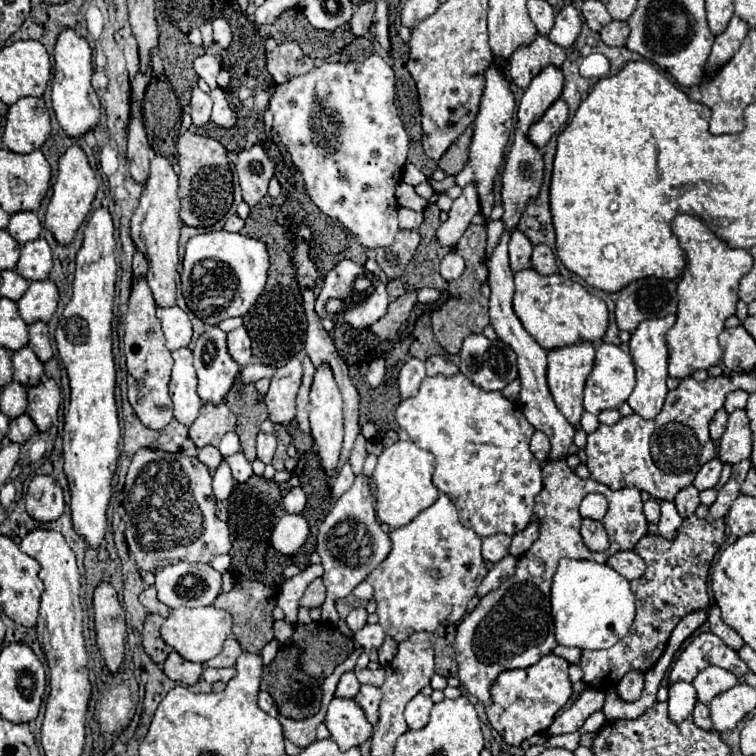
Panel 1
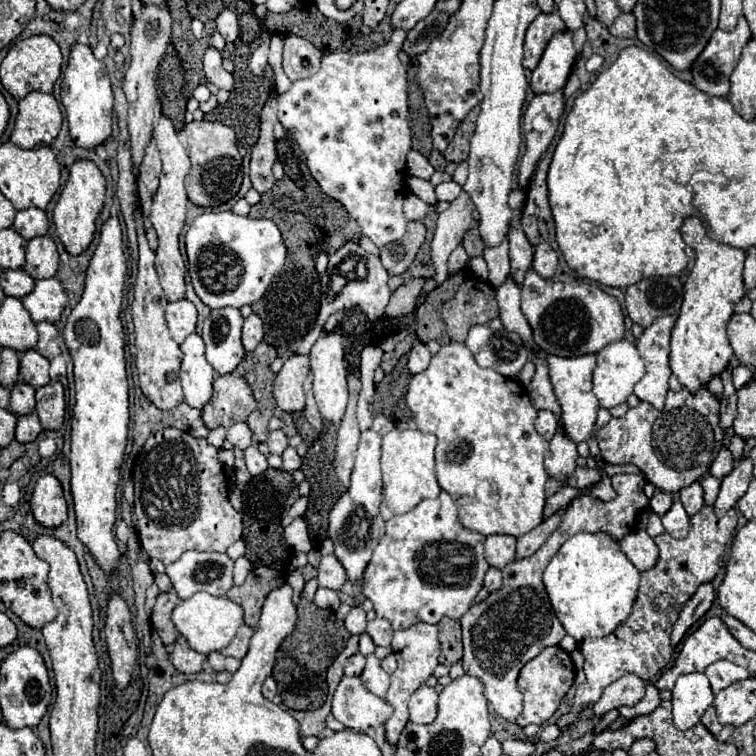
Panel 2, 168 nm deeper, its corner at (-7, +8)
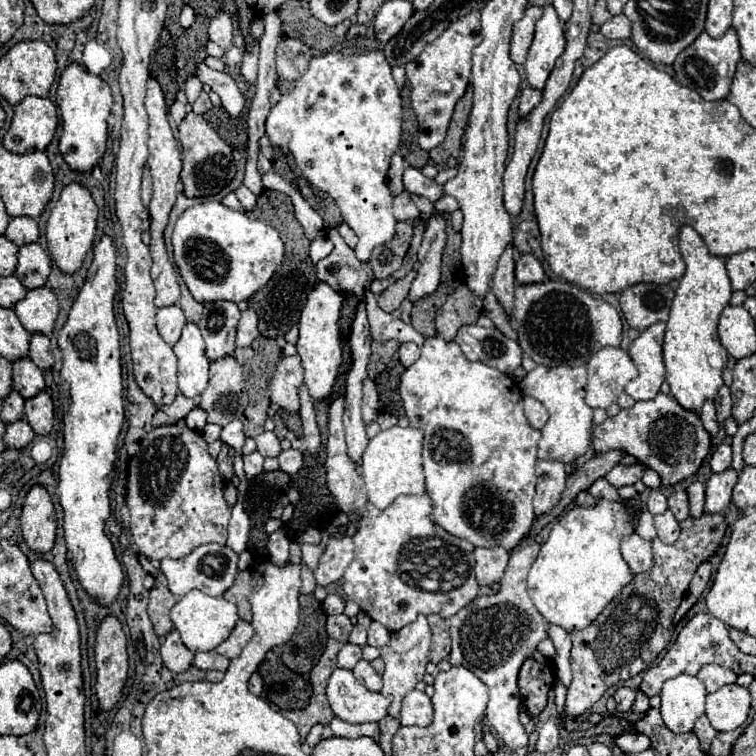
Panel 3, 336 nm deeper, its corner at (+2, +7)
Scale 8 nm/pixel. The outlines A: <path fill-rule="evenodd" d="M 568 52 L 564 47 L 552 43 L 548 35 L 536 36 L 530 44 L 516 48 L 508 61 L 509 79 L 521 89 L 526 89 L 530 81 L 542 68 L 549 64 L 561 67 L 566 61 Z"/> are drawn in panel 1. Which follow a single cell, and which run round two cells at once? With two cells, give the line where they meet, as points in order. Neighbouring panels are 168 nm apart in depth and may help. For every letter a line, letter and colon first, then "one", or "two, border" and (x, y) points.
A: one

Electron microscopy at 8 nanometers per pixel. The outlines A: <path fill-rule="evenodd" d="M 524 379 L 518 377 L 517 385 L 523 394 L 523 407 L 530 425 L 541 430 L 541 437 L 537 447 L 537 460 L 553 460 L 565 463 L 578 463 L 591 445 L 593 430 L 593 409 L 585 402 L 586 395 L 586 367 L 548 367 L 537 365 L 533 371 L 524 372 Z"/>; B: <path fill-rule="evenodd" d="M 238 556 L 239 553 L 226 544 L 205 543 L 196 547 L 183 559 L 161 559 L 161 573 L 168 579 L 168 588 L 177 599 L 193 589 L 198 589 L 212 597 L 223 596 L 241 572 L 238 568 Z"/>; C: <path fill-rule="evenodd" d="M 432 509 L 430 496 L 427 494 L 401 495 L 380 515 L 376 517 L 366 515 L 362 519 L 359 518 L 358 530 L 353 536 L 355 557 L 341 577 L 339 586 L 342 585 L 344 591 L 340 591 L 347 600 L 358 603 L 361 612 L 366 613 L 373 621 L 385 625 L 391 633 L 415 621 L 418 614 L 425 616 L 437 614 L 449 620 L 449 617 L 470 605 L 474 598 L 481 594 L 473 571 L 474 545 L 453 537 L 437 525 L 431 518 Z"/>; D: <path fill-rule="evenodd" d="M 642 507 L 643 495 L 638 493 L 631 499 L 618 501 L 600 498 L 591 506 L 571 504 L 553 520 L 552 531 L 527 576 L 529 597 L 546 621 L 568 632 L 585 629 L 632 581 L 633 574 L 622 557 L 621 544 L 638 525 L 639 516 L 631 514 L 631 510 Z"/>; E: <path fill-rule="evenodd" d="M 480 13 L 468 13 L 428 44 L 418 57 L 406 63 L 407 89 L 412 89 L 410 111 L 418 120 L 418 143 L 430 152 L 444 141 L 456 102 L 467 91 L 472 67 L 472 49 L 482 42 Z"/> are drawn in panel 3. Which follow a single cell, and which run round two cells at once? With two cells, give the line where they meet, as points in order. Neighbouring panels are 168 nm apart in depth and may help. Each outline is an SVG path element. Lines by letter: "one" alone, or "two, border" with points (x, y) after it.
A: two, border (523, 396), (533, 396), (545, 407), (548, 418), (542, 429)
B: one
C: one
D: one
E: one

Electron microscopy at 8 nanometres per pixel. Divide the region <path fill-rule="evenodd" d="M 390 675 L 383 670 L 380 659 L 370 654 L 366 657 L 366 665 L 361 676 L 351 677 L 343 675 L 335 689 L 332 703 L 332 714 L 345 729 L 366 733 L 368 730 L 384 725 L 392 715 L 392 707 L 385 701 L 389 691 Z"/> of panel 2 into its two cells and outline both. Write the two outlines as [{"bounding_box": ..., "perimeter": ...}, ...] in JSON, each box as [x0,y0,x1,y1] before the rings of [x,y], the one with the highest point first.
[{"bounding_box":[359,654,390,698],"perimeter":[[[370,654],[366,657],[365,669],[359,678],[369,692],[379,698],[386,698],[389,691],[390,675],[383,670],[380,659],[375,655]]]},{"bounding_box":[332,675,392,733],"perimeter":[[[343,675],[333,696],[332,714],[345,729],[366,733],[384,725],[392,707],[384,698],[369,692],[359,677]]]}]

